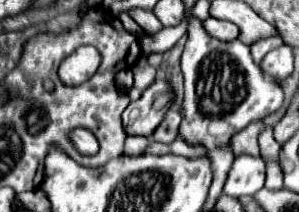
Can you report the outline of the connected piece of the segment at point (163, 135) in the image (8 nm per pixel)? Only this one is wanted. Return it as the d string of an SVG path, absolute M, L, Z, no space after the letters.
M169 108L163 122L153 132L153 140L157 140L157 142L173 142L177 138L177 134L179 134L179 124L181 124L179 112L175 108Z

